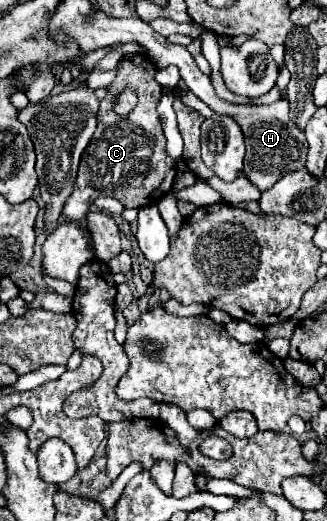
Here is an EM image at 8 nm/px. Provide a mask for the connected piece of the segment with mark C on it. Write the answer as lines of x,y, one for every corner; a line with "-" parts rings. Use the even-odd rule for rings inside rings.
136,54
134,58
124,58
124,60
118,62
114,84
110,84
106,88
106,96
100,100
98,128
96,128
96,132
92,136
92,142
84,150
84,158
80,160
76,186
74,186
70,198
64,204
64,214
66,214
68,220
78,222
80,226
86,226
88,208
92,206
92,202
98,196
114,196
118,202
124,204
124,208
142,208
146,204
156,204
158,202
160,196
152,196
152,192
156,192
164,180
166,180
166,192
172,188
174,176
176,176
176,162
172,158
168,158
168,154
164,150
164,134
160,130
160,118
158,118
158,112
156,112
156,106
158,106
158,102
162,98
162,86
154,80
154,74
156,74
156,66
152,64
152,60
148,56
-
124,86
134,86
134,90
138,94
138,106
128,116
120,118
112,110
112,96
116,96

